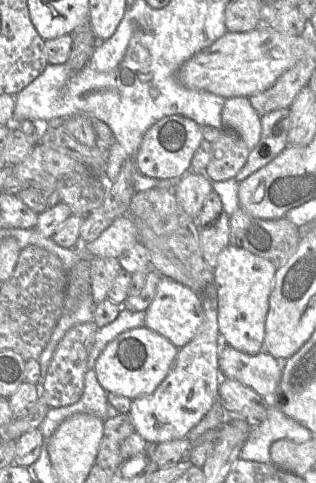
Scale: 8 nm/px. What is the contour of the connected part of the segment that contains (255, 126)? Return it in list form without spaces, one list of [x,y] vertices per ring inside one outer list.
[[[248,97],[225,100],[221,114],[223,129],[237,133],[252,150],[261,137],[261,116],[252,107]]]

